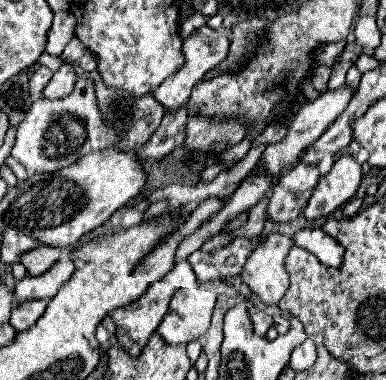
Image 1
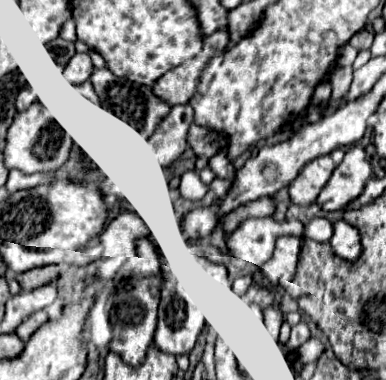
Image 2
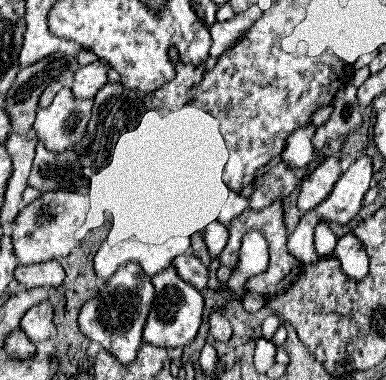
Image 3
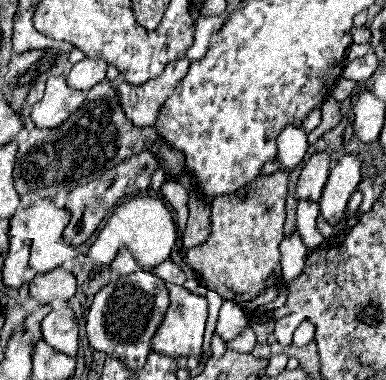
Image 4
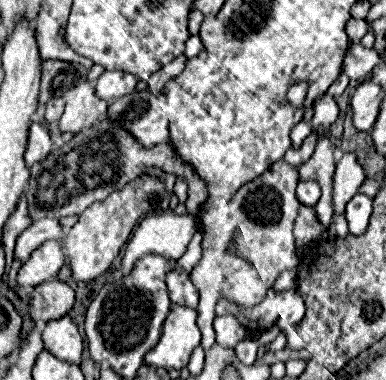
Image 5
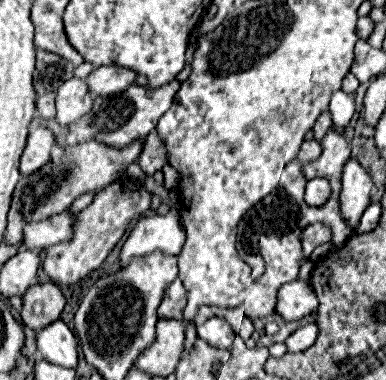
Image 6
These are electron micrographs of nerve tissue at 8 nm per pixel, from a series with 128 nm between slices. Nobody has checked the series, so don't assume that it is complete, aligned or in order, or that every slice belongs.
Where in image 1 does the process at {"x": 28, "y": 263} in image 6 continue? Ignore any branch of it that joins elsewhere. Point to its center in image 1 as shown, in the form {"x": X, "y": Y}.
{"x": 59, "y": 207}

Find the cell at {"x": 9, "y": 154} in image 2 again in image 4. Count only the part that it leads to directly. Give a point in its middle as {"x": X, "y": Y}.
{"x": 60, "y": 102}

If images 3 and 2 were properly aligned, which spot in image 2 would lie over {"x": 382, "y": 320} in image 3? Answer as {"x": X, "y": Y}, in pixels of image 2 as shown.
{"x": 375, "y": 312}

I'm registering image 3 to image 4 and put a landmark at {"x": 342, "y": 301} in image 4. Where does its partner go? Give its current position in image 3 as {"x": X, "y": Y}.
{"x": 354, "y": 305}

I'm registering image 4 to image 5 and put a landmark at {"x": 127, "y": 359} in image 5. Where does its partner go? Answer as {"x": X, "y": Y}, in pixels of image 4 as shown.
{"x": 131, "y": 352}

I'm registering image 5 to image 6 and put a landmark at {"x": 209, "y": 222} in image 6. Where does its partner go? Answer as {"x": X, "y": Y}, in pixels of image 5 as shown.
{"x": 221, "y": 222}

